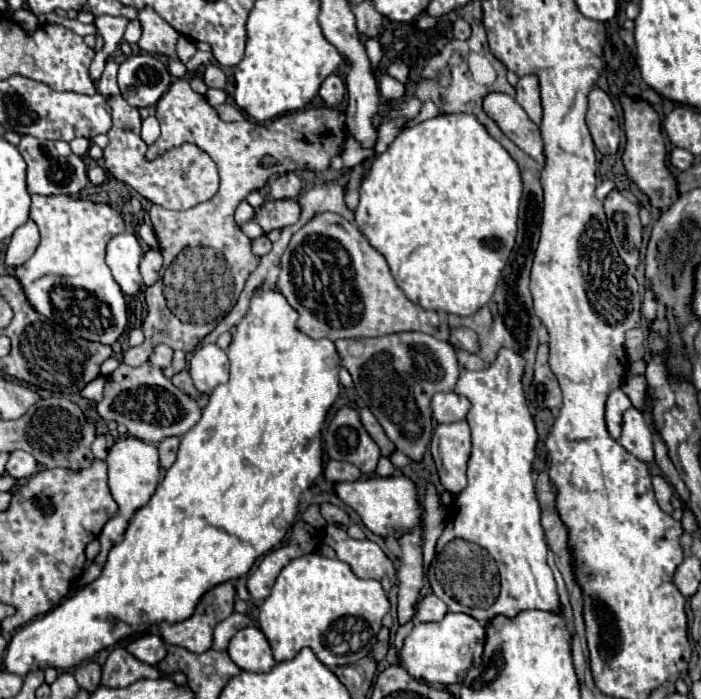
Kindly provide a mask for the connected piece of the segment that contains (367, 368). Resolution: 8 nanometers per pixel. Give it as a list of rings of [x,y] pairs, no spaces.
[[[398,332],[398,334],[382,336],[382,338],[336,340],[336,348],[340,352],[342,366],[348,368],[348,372],[354,378],[354,386],[356,386],[360,398],[366,402],[366,406],[378,418],[386,436],[396,446],[396,450],[404,452],[414,462],[422,462],[424,452],[430,444],[430,436],[432,436],[430,398],[436,392],[452,392],[458,382],[460,366],[458,366],[456,354],[454,354],[454,346],[450,342],[436,340],[434,336],[428,336],[422,332]]]

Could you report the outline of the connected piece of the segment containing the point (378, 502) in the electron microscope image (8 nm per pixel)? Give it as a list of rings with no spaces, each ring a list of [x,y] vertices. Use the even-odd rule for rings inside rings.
[[[388,476],[388,478],[362,478],[356,482],[340,482],[336,484],[336,494],[362,518],[364,526],[382,538],[400,538],[420,524],[422,504],[418,498],[416,484],[406,476]]]

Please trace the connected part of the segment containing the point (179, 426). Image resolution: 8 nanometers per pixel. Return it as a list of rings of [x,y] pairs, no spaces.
[[[146,362],[146,364],[138,366],[138,368],[120,364],[118,370],[108,376],[106,394],[104,394],[104,400],[98,404],[98,414],[100,414],[104,420],[116,420],[118,424],[124,424],[134,438],[140,438],[140,440],[144,440],[144,442],[158,444],[160,440],[164,440],[164,438],[168,438],[168,436],[184,436],[192,426],[196,426],[196,422],[200,420],[200,406],[198,406],[198,402],[196,402],[194,398],[182,394],[182,392],[162,374],[160,368],[150,366],[150,362]]]

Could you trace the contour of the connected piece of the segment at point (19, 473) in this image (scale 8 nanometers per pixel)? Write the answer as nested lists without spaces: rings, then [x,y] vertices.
[[[14,450],[10,454],[10,460],[6,464],[6,472],[12,476],[12,478],[30,478],[34,472],[38,472],[38,464],[34,468],[34,458],[24,452],[24,450]]]

